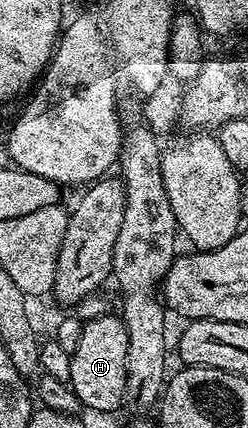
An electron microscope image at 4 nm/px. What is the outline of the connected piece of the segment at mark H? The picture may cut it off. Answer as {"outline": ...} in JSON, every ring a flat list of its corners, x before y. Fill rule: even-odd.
{"outline":[[107,313,88,319,83,322,80,333,80,345,71,354,72,377,68,384,70,390,76,393,76,397,83,408,91,407,94,411,114,411,118,406,123,406,126,398,126,358,128,357,128,329,124,321,117,314]]}

